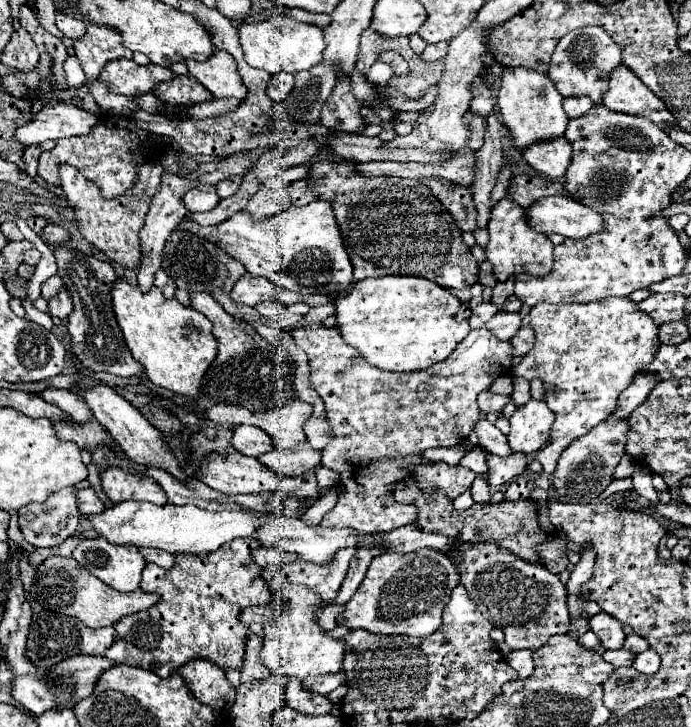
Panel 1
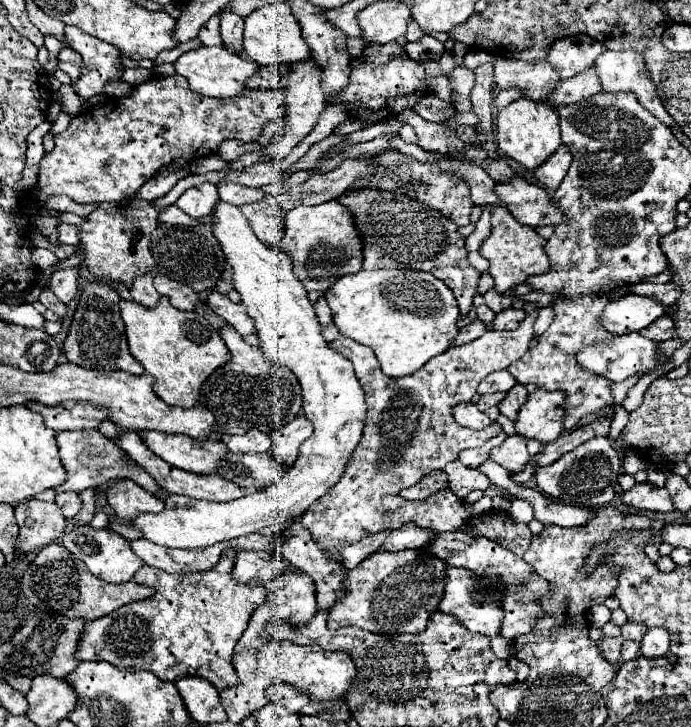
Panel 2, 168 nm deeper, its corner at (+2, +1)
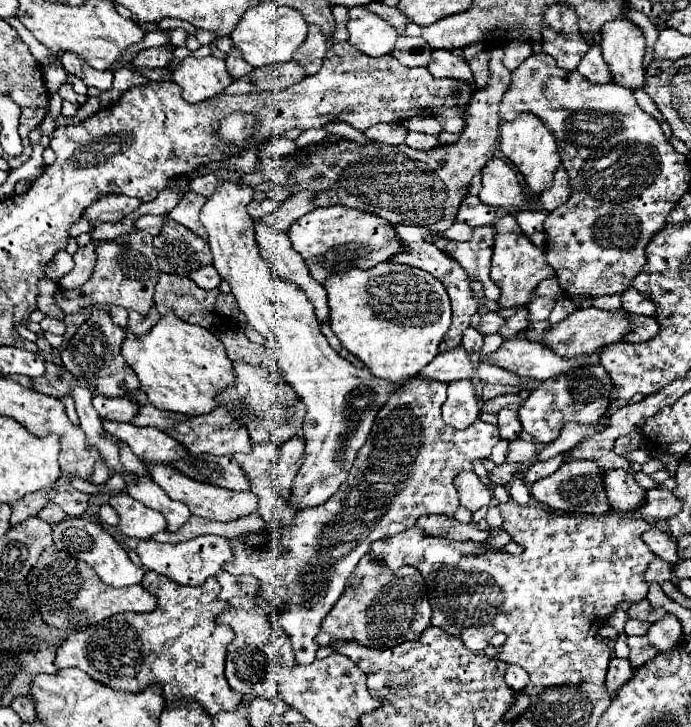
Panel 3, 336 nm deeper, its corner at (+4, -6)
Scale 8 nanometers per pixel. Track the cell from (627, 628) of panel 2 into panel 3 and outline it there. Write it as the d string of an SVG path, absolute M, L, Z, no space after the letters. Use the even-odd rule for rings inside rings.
M628 619L626 621L626 627L624 627L624 633L630 637L630 635L646 635L648 633L648 627L650 623L646 621L636 621L636 619Z

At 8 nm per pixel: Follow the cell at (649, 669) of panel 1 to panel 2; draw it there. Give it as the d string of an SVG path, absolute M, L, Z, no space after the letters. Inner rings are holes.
M662 626L648 628L648 632L642 638L642 654L648 658L664 656L668 652L668 644L670 644L670 634L666 628Z

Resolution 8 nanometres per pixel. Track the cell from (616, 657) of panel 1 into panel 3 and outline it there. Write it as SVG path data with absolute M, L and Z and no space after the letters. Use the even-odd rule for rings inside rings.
M628 637L628 647L630 647L628 661L630 661L632 667L640 667L648 659L652 659L654 655L658 655L658 651L650 645L648 637Z

